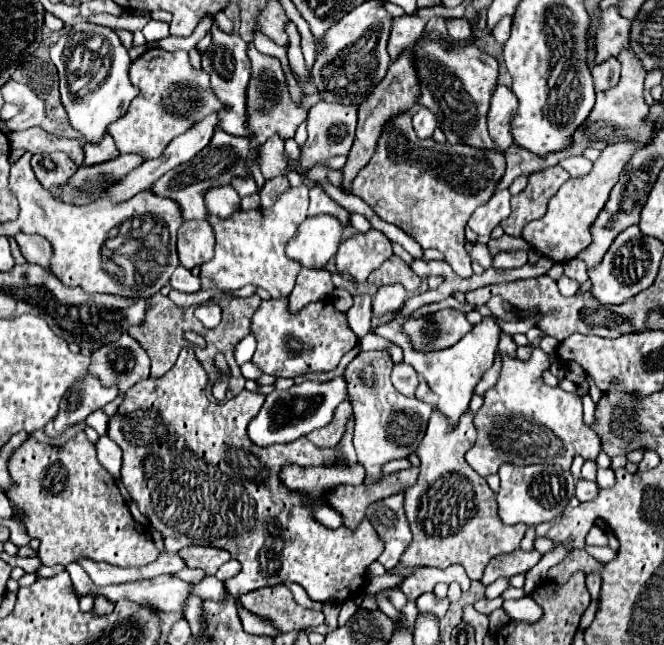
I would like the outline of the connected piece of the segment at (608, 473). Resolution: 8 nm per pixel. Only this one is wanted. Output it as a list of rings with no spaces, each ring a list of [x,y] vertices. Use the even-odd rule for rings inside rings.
[[[597,468],[597,486],[599,488],[609,488],[615,484],[615,476],[613,476],[613,470],[603,470],[603,468]]]

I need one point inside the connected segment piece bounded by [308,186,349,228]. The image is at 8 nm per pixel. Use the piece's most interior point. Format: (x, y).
(320, 203)

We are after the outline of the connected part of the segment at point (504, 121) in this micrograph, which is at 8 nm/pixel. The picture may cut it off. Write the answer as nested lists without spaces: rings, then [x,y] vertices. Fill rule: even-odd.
[[[497,86],[489,104],[489,118],[487,118],[487,128],[489,128],[489,136],[495,142],[495,146],[499,150],[507,150],[513,144],[511,132],[509,132],[509,124],[511,118],[517,110],[519,102],[515,98],[515,94],[511,92],[511,88],[507,86]]]

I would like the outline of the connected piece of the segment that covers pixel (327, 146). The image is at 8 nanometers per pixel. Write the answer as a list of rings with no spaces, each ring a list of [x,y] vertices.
[[[319,102],[309,110],[307,116],[307,132],[309,140],[301,146],[301,166],[311,168],[319,164],[321,160],[347,154],[353,138],[355,138],[355,124],[357,124],[357,106],[345,106],[345,104],[327,104]]]

